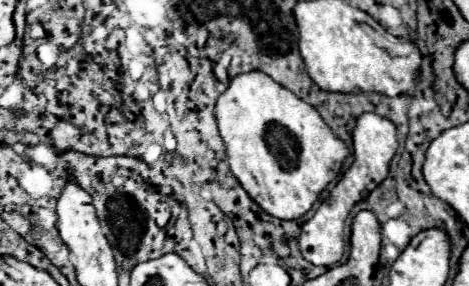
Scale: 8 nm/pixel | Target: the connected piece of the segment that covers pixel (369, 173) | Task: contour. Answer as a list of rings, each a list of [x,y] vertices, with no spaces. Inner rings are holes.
[[[361,114],[357,118],[357,126],[353,130],[353,150],[355,150],[355,162],[351,168],[343,174],[343,177],[331,196],[319,206],[315,216],[307,220],[301,226],[301,236],[299,236],[299,250],[303,258],[311,264],[321,264],[321,266],[333,266],[341,260],[343,256],[343,228],[345,220],[351,212],[351,208],[365,200],[369,192],[375,189],[389,174],[389,162],[397,152],[397,132],[395,124],[383,116],[377,114]]]

